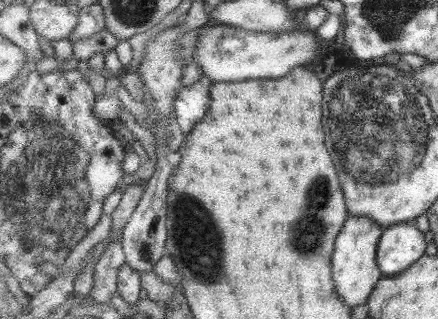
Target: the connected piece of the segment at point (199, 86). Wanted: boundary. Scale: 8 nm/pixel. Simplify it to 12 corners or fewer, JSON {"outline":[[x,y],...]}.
{"outline":[[212,83],[178,90],[174,112],[187,137],[209,112]]}

